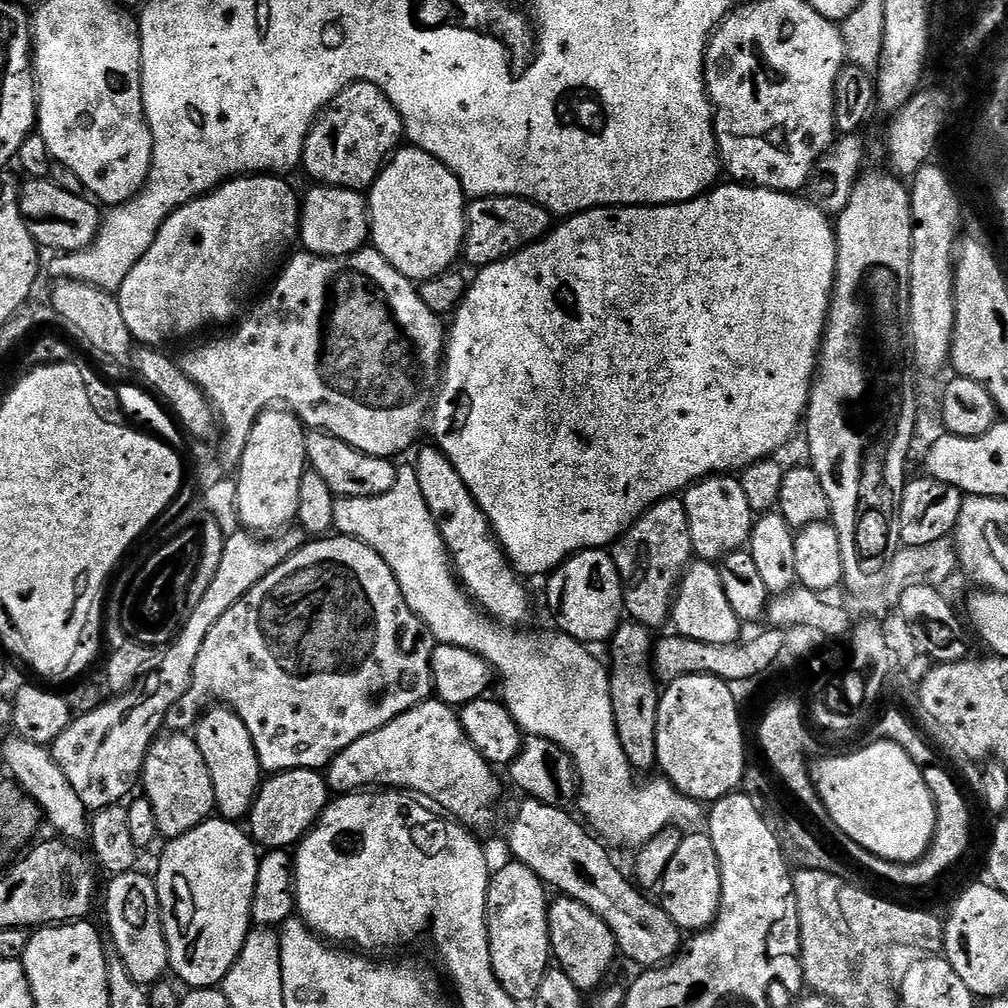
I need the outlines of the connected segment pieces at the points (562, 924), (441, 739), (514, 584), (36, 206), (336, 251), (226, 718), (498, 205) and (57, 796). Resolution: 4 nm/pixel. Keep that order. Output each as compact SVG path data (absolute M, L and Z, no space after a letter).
M557 895L548 906L548 932L552 935L555 963L582 994L595 993L607 981L604 979L612 963L618 960L616 939L610 926L606 926L606 922L602 922L602 918L598 918L590 906L582 906L582 902L569 896Z
M429 698L391 720L385 728L346 746L328 765L326 783L336 794L369 786L380 790L407 790L431 802L451 819L460 821L465 828L477 830L491 826L492 811L500 800L500 780L496 772L497 769L474 750L470 738L466 738L457 709L438 698Z
M435 446L424 448L416 456L414 467L418 474L418 486L422 486L422 498L430 506L430 514L438 526L452 557L454 571L465 592L488 615L509 626L524 626L532 612L532 600L519 572L512 567L504 547L492 531L492 523L462 482L462 474Z
M25 179L20 190L20 209L37 245L44 250L53 248L56 254L81 252L96 241L96 236L100 232L101 209L91 199L66 194L66 190L52 183L51 179Z
M312 186L312 189L302 196L298 240L307 251L319 256L349 256L361 251L370 240L367 199L349 188Z
M212 706L196 722L194 739L198 750L202 750L202 758L206 758L206 770L210 770L210 782L214 782L214 798L219 815L225 820L240 822L251 813L252 803L257 792L262 788L262 769L258 762L258 754L254 750L254 742L250 738L250 730L246 730L246 722L238 718L238 714L227 706Z
M481 196L467 205L466 215L468 229L464 235L462 256L476 270L513 256L537 240L543 240L554 224L552 213L547 212L541 204L524 200L521 196Z
M12 734L4 744L4 764L9 768L11 779L40 806L45 821L52 823L53 833L59 834L69 842L84 842L89 839L89 809L85 808L82 798L74 794L74 786L70 786L70 778L62 774L58 762L54 762L52 753L43 744L26 742L26 738Z

